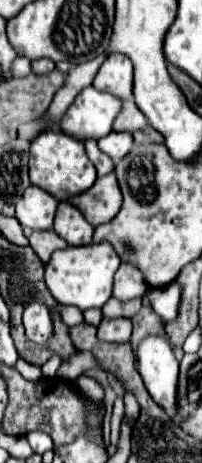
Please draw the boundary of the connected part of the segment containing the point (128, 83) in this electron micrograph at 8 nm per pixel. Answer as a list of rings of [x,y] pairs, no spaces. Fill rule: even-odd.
[[[111,54],[101,64],[93,86],[111,92],[113,96],[119,96],[121,100],[133,98],[133,64],[123,54]]]

